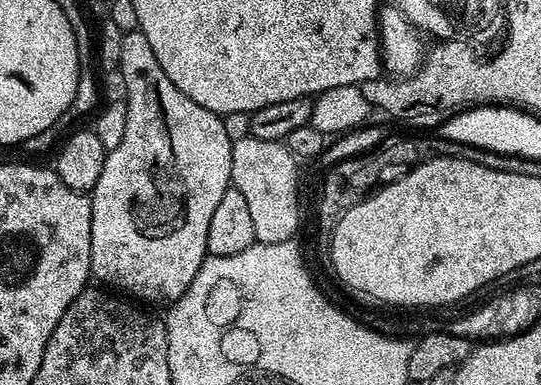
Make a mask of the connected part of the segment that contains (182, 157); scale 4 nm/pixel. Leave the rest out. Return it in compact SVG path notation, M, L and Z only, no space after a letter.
M140 28L122 33L123 49L119 51L119 64L121 65L121 85L123 87L123 101L127 108L127 128L123 128L123 140L112 143L111 149L105 155L103 172L99 172L99 180L91 192L93 211L91 212L91 274L106 287L128 296L130 299L142 298L145 302L165 302L172 304L185 295L191 280L195 280L195 272L204 264L207 257L207 227L211 225L211 216L215 212L223 192L231 188L233 177L231 176L231 152L233 141L228 138L224 127L222 115L203 108L203 104L195 104L191 96L183 96L171 80L167 80L167 72L159 68L159 60L155 60L155 52L151 52L151 44L147 44L147 36L143 36Z

